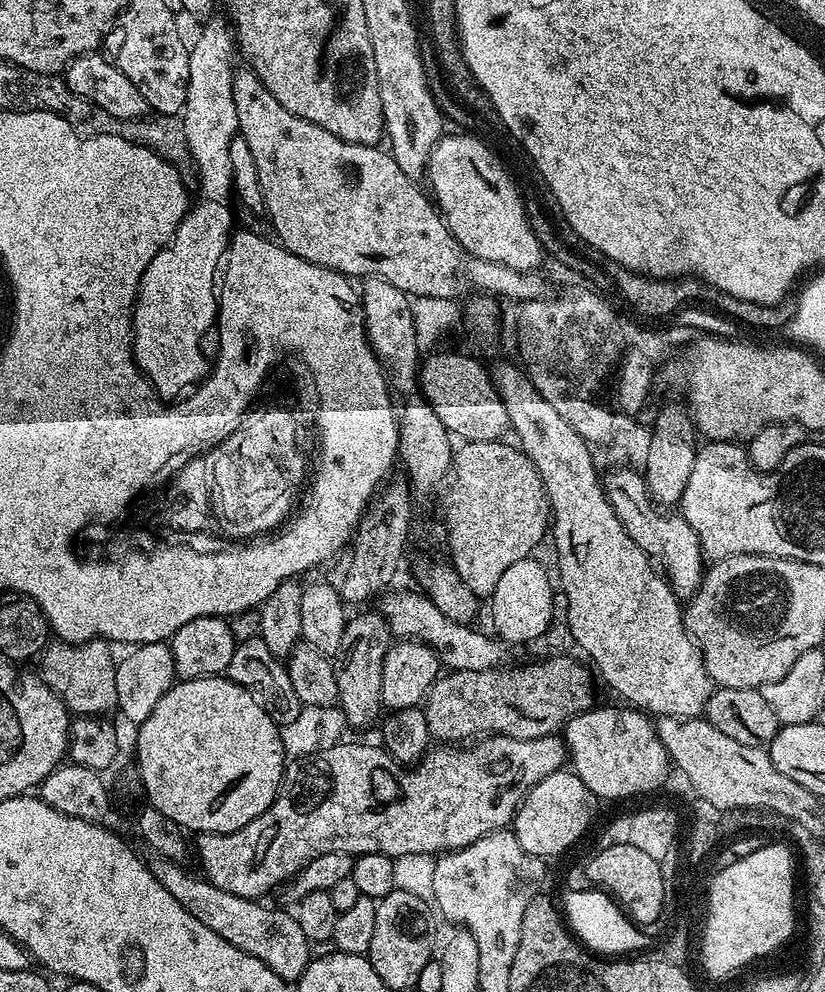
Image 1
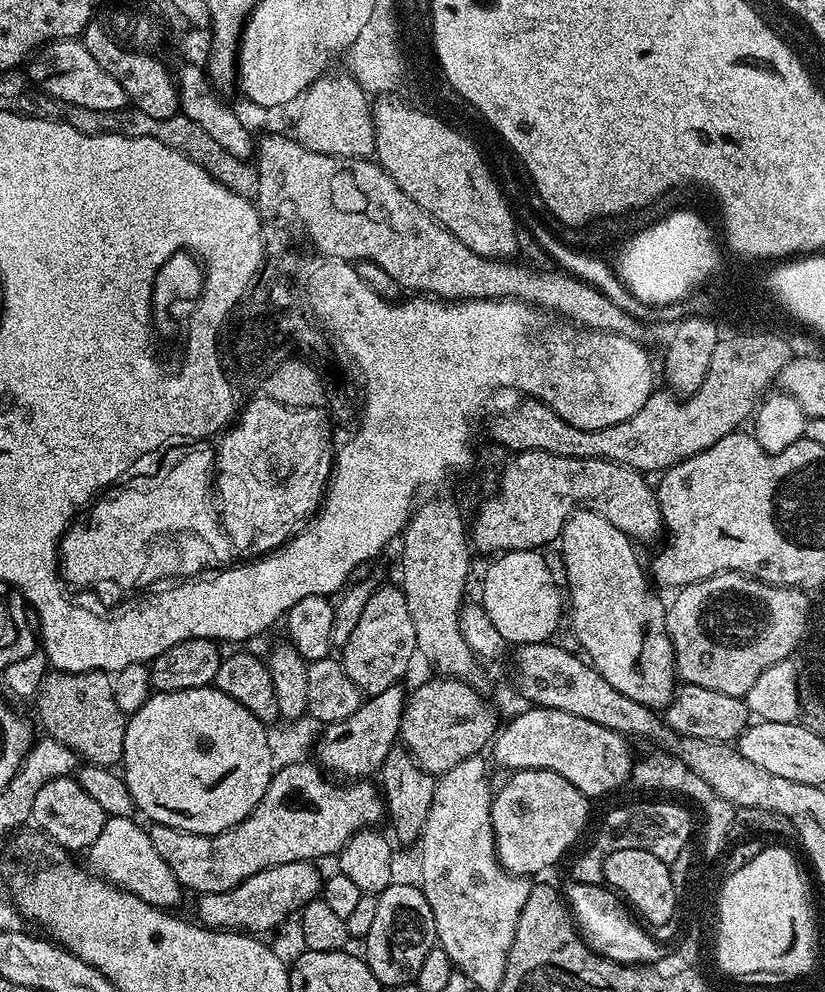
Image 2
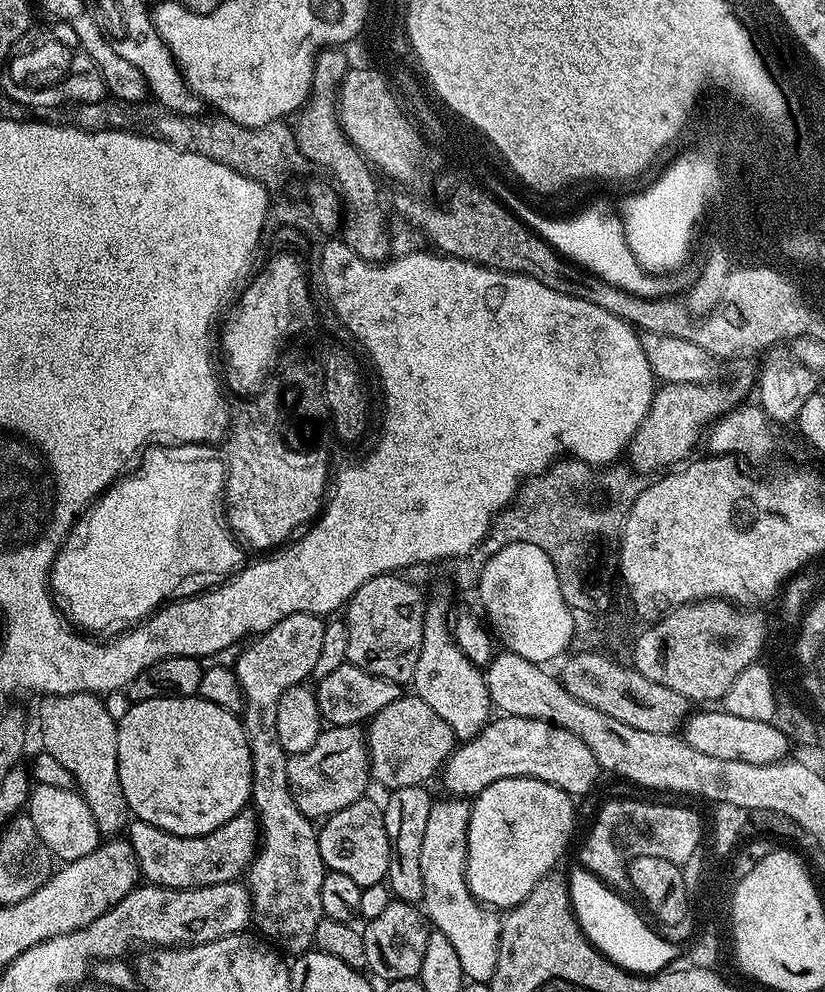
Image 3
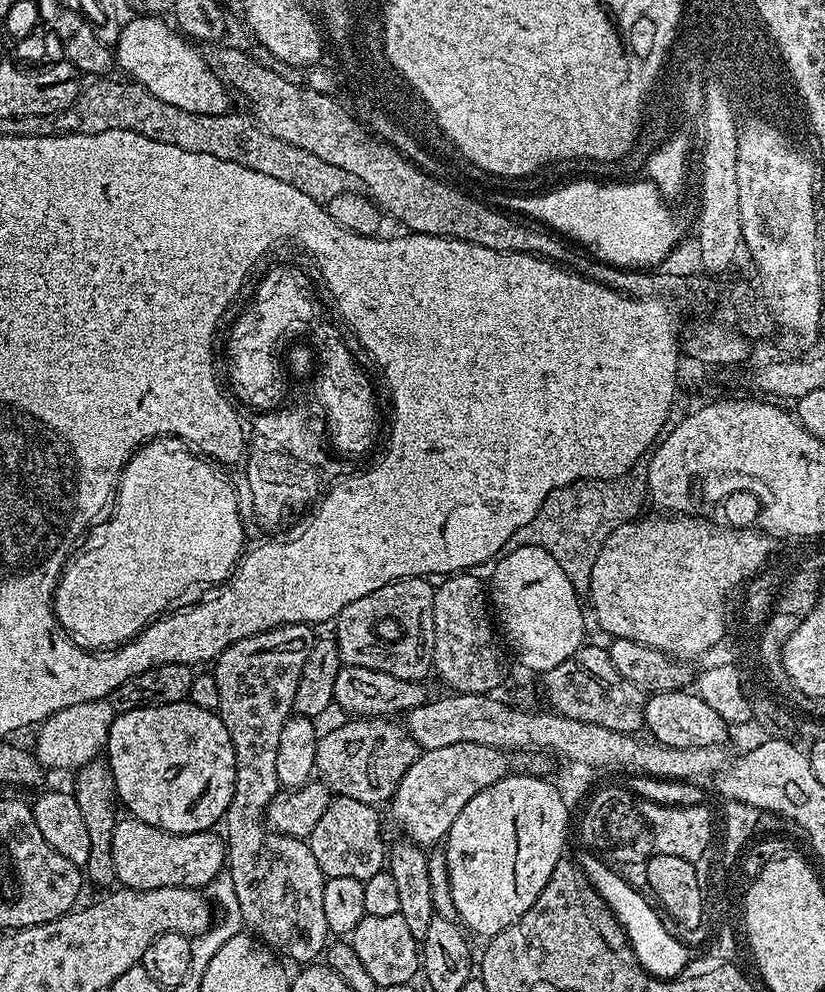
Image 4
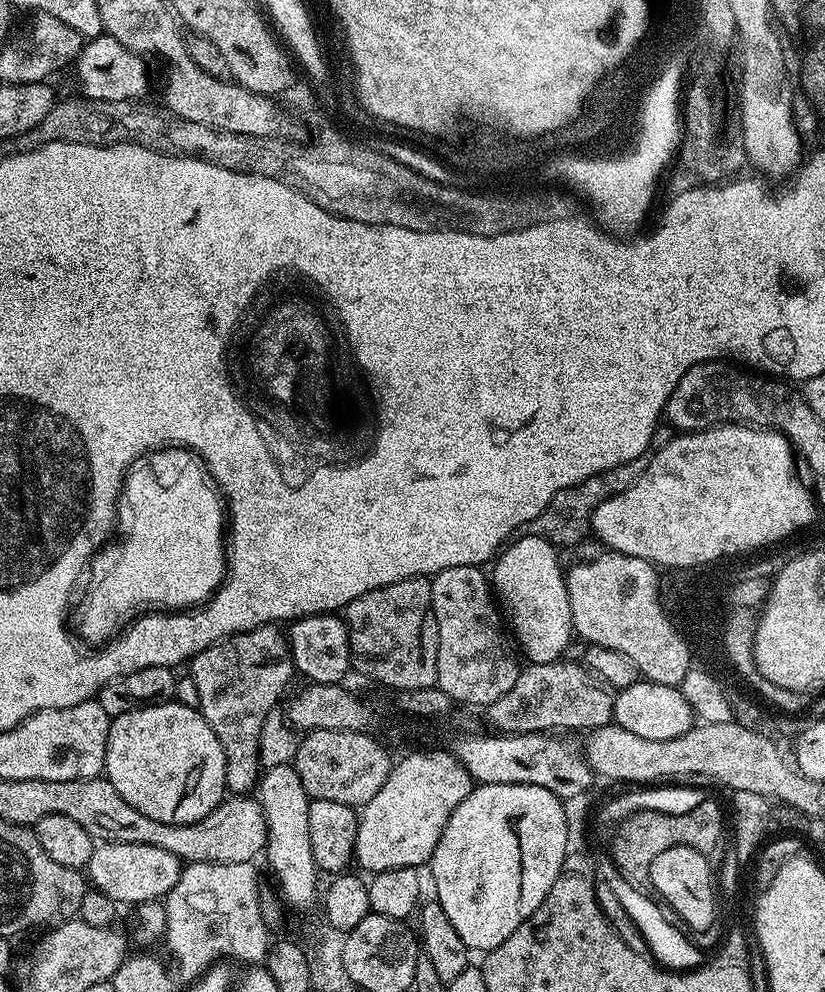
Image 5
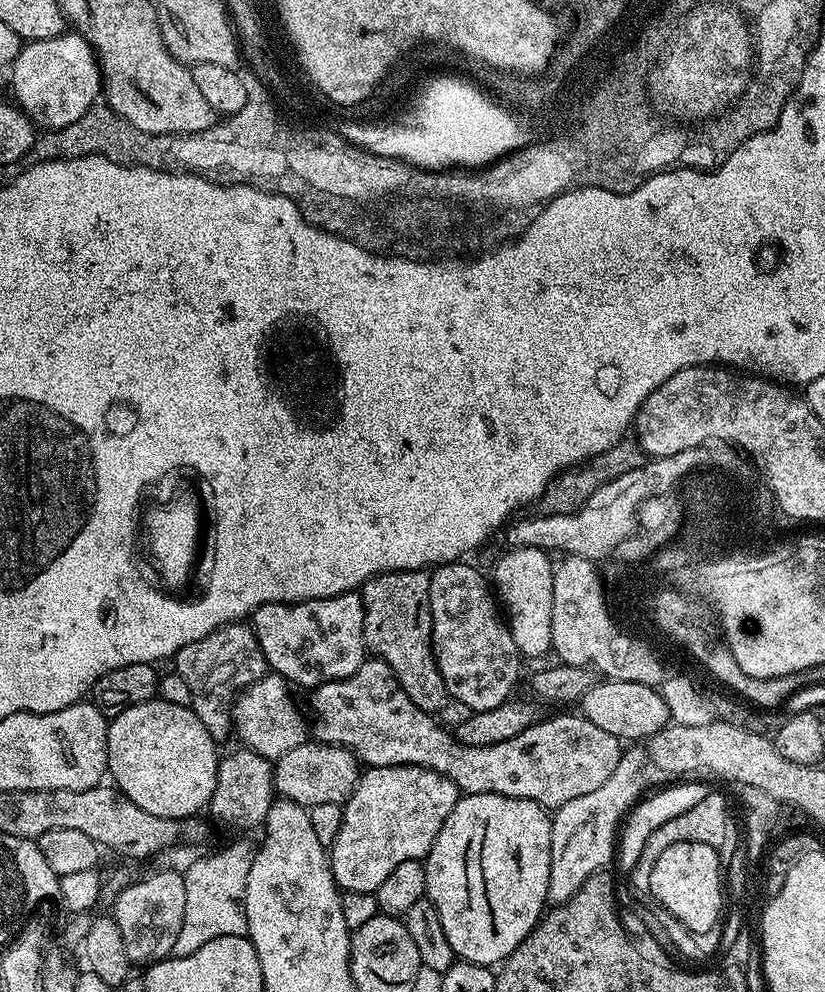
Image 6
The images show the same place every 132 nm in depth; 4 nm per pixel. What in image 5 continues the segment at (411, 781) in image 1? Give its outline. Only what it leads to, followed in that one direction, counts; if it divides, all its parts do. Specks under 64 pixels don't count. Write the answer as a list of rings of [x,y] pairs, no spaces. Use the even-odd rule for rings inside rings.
[[[105,840],[93,847],[86,876],[93,889],[108,895],[117,905],[135,906],[156,902],[167,896],[178,882],[181,867],[182,861],[170,854],[170,850],[162,850],[162,846]]]

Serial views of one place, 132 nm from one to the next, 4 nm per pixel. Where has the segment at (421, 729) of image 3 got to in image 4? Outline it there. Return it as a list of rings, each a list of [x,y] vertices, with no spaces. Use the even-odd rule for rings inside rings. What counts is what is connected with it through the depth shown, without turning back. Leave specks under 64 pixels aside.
[[[348,718],[345,724],[332,728],[321,735],[316,742],[316,772],[319,779],[327,784],[336,796],[355,798],[357,802],[366,802],[377,806],[387,805],[396,792],[398,782],[402,782],[402,774],[410,770],[410,766],[420,755],[422,749],[410,738],[403,723],[392,718]]]

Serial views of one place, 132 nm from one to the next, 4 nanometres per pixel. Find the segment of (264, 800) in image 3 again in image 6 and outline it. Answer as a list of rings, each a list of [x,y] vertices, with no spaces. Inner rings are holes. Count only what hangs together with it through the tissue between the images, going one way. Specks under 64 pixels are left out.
[[[244,622],[223,624],[218,630],[182,646],[174,657],[174,671],[190,686],[191,710],[202,718],[202,726],[210,730],[210,738],[223,742],[233,735],[232,705],[237,696],[269,671],[266,658],[258,646],[258,638]]]

